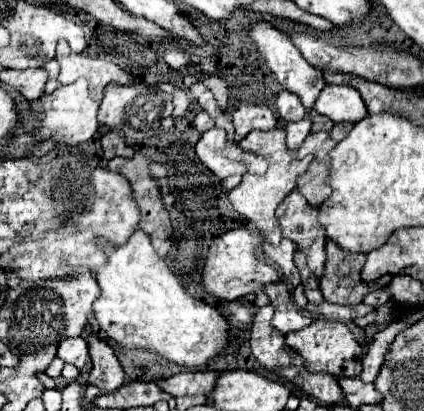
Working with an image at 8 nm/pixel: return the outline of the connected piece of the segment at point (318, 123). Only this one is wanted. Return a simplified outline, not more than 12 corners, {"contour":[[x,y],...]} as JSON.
{"contour":[[308,112],[312,120],[312,132],[330,132],[334,126],[326,116],[318,112]]}

